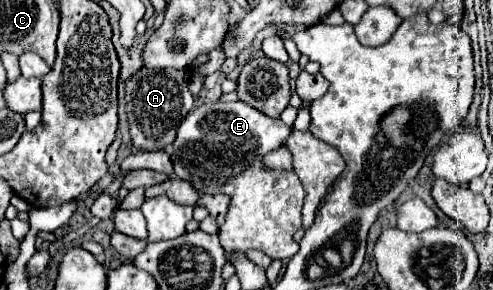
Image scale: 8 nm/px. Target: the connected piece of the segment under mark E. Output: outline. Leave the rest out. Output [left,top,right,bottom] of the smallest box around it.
[173,102,305,260]

